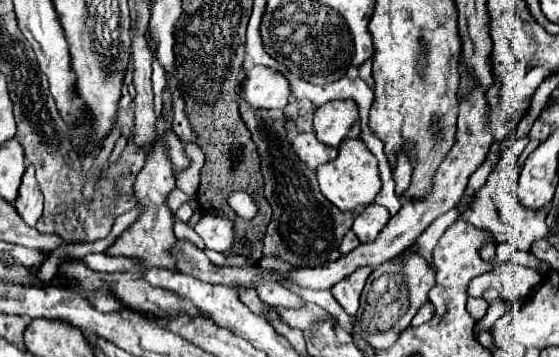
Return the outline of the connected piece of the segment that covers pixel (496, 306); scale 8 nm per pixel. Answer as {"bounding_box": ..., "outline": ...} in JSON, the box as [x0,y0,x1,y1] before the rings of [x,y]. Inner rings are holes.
{"bounding_box":[474,299,510,339],"outline":[[[502,299],[492,301],[490,307],[488,307],[488,313],[486,313],[486,315],[476,323],[476,327],[474,327],[474,339],[478,339],[480,329],[490,329],[490,325],[494,325],[494,321],[496,321],[498,317],[502,317],[508,309],[510,309],[510,305],[508,305],[506,301],[502,301]]]}

